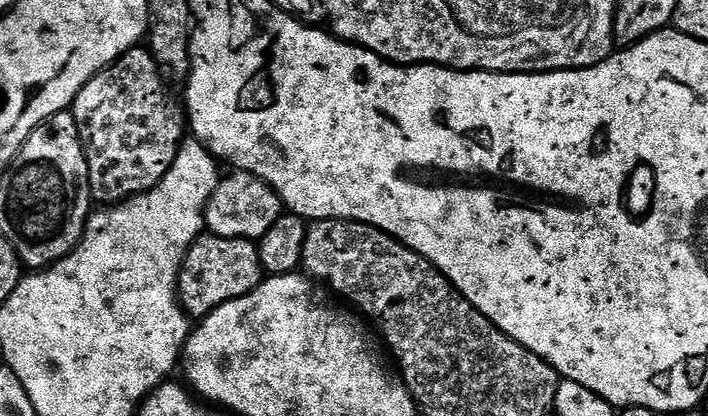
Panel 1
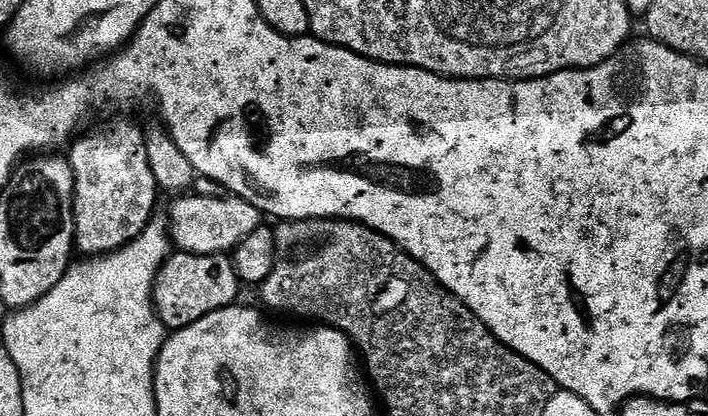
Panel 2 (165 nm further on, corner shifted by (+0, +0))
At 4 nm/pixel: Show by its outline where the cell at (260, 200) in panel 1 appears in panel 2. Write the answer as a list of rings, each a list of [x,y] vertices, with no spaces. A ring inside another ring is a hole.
[[[184,194],[172,204],[172,209],[166,212],[168,231],[173,245],[181,252],[190,254],[228,254],[245,240],[254,230],[261,227],[262,214],[250,202],[231,194],[219,194],[220,196],[192,196]]]

